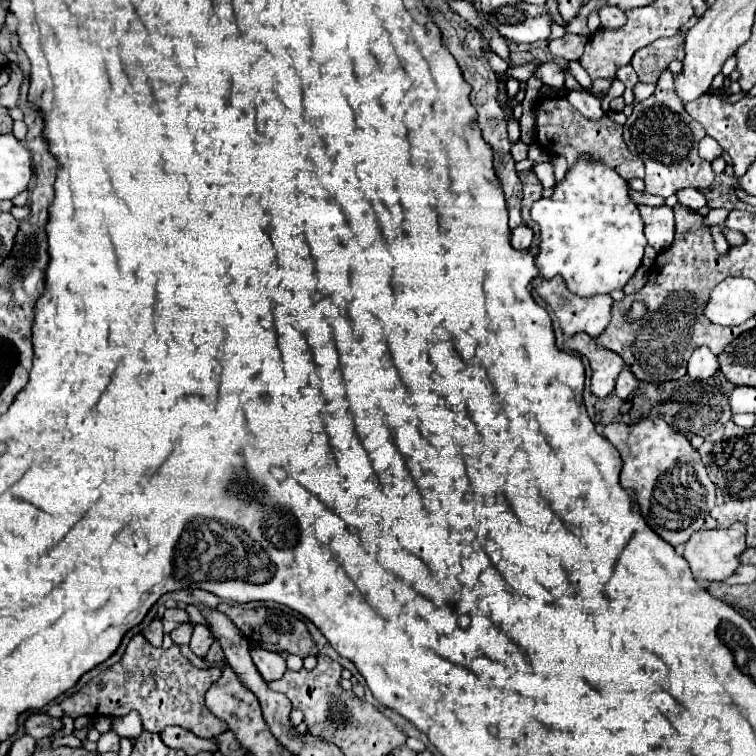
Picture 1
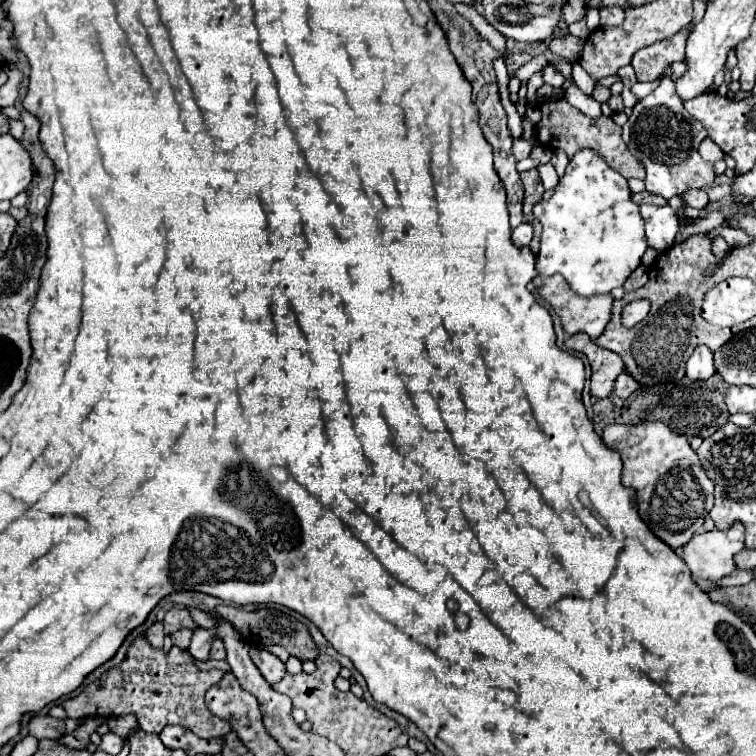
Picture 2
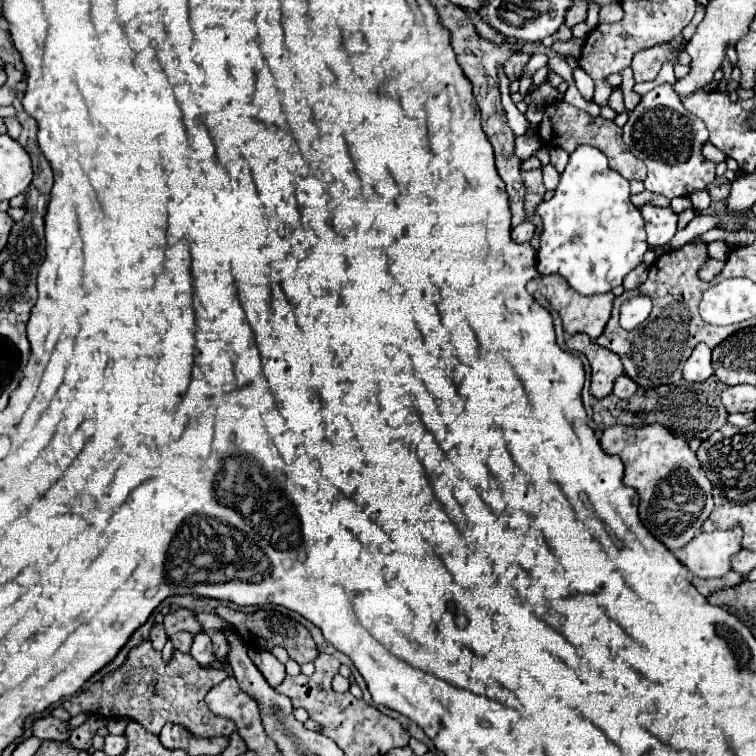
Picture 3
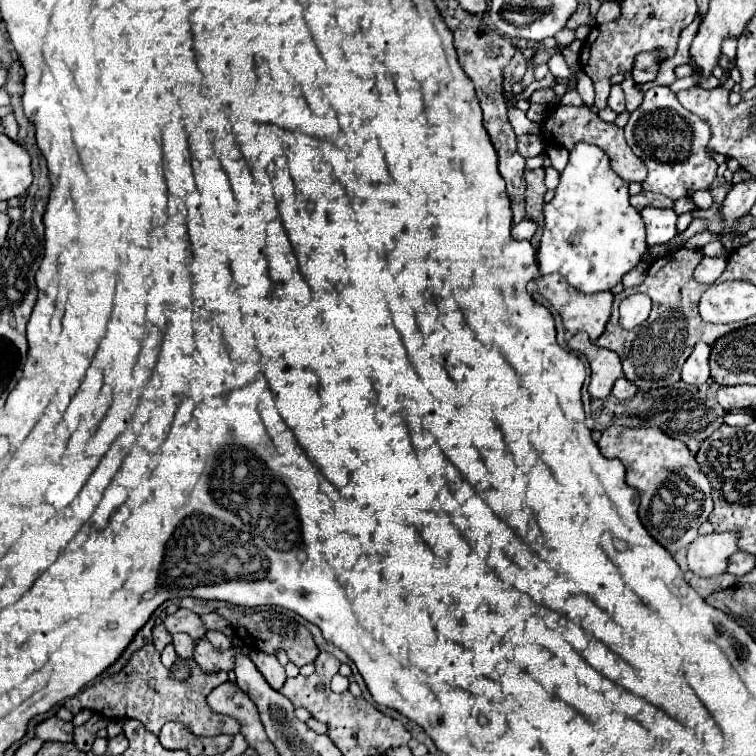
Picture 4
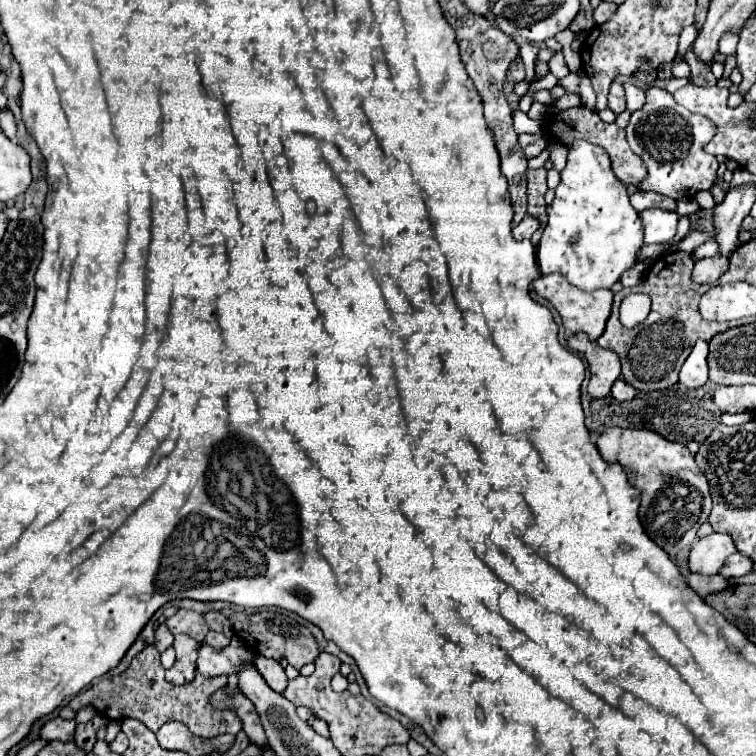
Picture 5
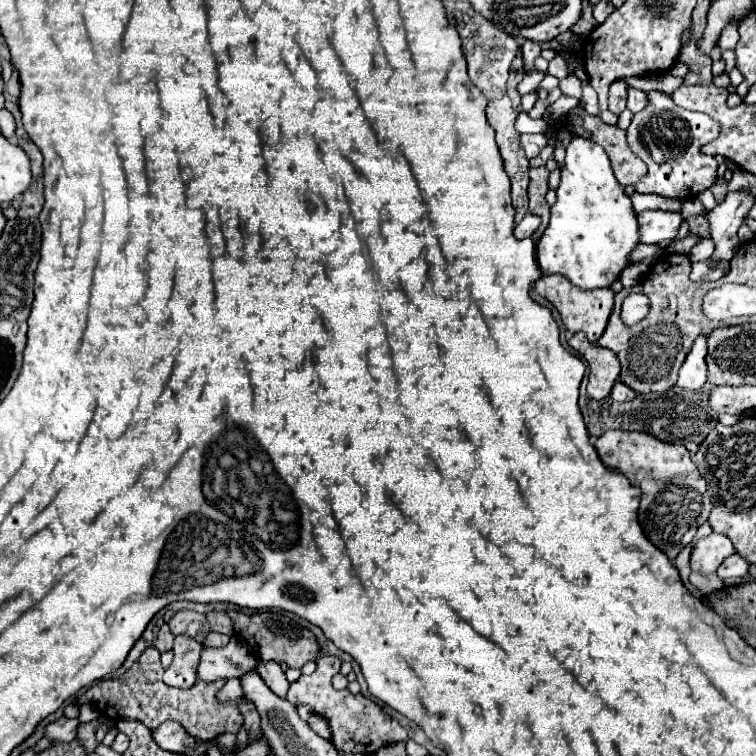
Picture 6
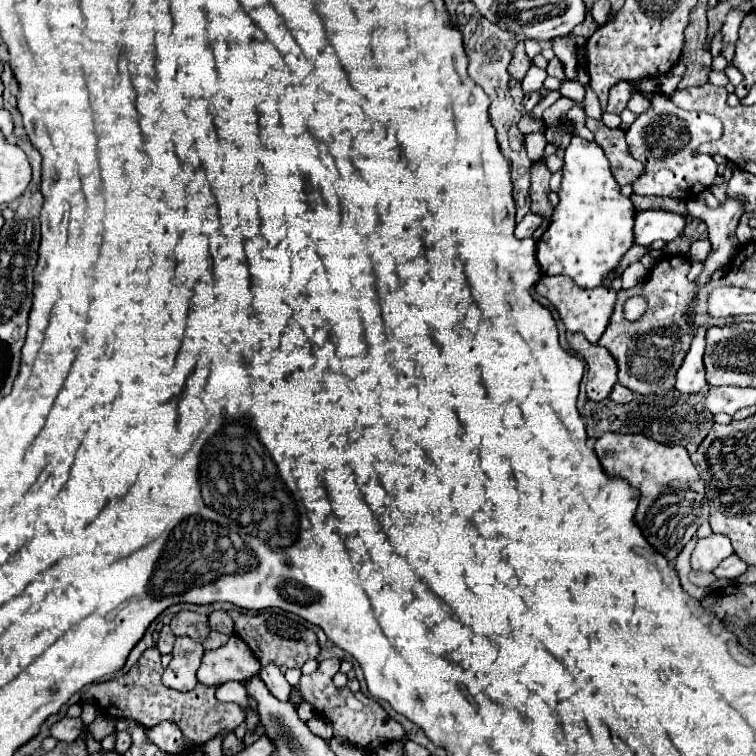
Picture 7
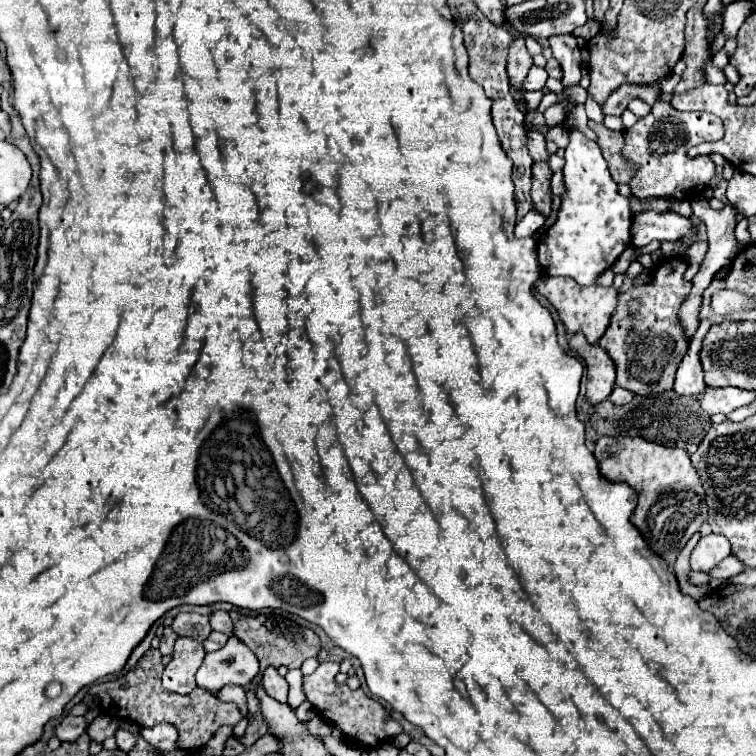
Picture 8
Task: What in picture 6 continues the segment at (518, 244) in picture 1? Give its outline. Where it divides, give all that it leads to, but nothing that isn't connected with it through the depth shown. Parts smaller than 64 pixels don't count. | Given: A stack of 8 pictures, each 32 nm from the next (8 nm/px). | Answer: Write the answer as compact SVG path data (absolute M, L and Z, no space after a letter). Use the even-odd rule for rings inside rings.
M526 214L526 216L522 218L522 222L514 228L514 236L516 236L518 240L530 238L530 236L536 232L538 226L540 226L540 218L534 216L534 214Z

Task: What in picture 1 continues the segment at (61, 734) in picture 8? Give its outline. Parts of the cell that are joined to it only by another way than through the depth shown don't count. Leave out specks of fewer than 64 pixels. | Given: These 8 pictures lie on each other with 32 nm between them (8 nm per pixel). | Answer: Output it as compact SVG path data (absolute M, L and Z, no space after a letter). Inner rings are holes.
M32 712L26 718L24 728L26 728L26 734L30 734L36 740L42 740L42 738L50 736L54 730L60 730L62 722L58 718L52 718L52 716L44 714L44 712Z

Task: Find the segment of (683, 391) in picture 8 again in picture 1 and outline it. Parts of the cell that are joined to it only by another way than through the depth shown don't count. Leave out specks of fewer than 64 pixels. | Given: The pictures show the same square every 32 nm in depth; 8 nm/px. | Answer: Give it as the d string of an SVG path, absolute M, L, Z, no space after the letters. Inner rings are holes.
M700 346L692 352L692 356L688 360L688 376L690 378L704 380L704 378L710 378L716 370L718 370L716 356L708 348Z

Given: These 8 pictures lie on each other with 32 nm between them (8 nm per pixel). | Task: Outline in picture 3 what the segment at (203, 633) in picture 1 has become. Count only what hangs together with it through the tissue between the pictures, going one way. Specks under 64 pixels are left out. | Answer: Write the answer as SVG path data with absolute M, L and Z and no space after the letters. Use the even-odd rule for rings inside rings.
M200 632L200 636L194 636L190 654L192 654L192 656L196 658L196 662L202 664L202 666L208 666L212 660L216 660L216 658L212 656L212 642L210 642L210 636L208 636L206 632Z

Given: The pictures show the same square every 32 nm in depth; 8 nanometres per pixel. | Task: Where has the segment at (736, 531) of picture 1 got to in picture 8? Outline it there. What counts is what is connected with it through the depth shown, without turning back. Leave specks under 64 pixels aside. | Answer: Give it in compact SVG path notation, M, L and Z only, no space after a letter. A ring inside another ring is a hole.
M710 534L710 536L704 536L698 540L698 544L690 556L690 566L692 566L692 570L710 572L720 560L724 560L730 554L732 554L732 550L730 550L728 538L722 534Z

